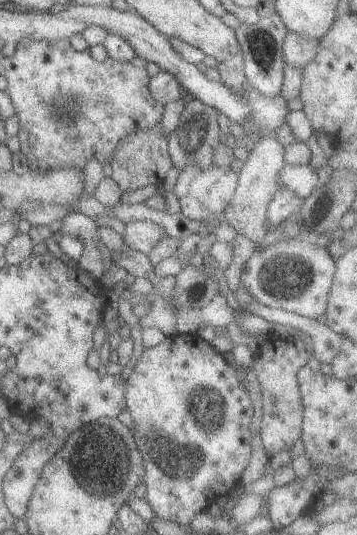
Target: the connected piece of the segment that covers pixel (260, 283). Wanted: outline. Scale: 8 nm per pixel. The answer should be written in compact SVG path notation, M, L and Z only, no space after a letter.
M299 236L280 239L268 247L255 249L242 265L238 284L253 301L262 306L280 309L308 319L318 319L326 307L326 293L334 273L334 261L326 248L316 247L313 239Z

